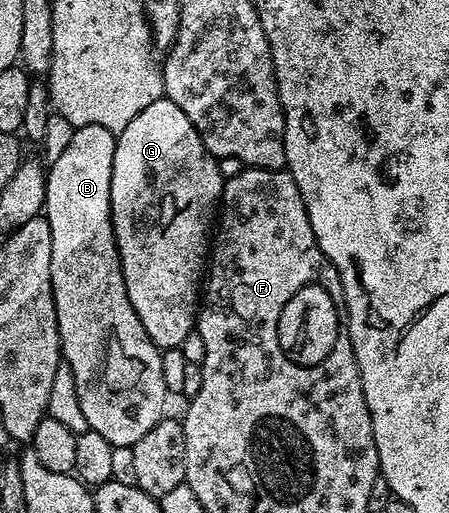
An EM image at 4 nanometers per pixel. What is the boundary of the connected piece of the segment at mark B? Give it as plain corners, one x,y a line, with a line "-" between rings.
94,125
76,127
70,133
73,134
70,135
69,142
58,151
53,166
50,164
45,174
45,208
43,210
43,216
49,220
51,227
51,283
57,312
57,326
61,336
61,356
64,364
71,367
71,375
75,375
75,395
79,395
79,407
87,418
89,428
95,430
99,435
103,435
103,439
107,439
107,443
111,443
114,447
121,447
121,445
132,447
135,443
139,443
139,439
143,439
143,435
147,435
147,431
151,431
151,427
155,427
155,423
160,421
166,412
167,390
163,383
162,350
158,349
155,343
151,343
147,331
143,331
143,323
139,323
139,315
135,315
135,307
131,307
131,299
127,299
127,287
115,243
113,212
111,211
111,171
117,146
116,136
111,131
107,131
107,127
95,127

